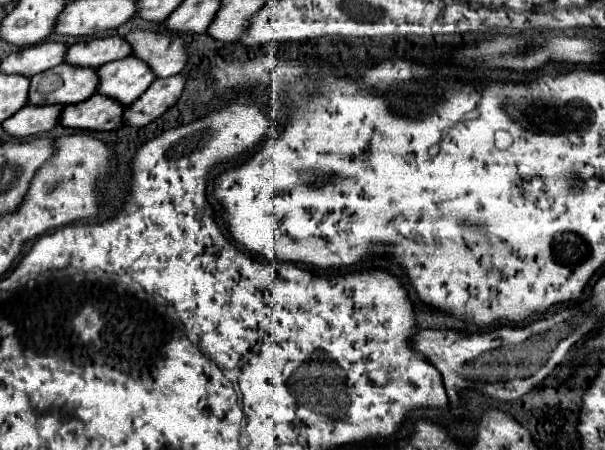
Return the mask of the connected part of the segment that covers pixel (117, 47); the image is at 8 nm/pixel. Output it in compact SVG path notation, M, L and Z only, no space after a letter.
M106 36L106 38L82 38L66 52L66 62L72 66L92 66L100 68L102 64L120 60L130 56L128 42L120 36Z

